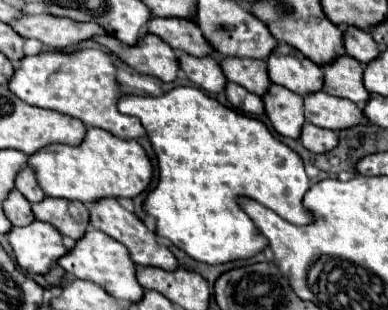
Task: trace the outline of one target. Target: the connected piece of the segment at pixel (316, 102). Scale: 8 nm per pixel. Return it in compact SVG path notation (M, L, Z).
M316 92L304 98L306 120L328 130L344 130L358 124L368 124L362 108L354 102L330 96L326 92Z

